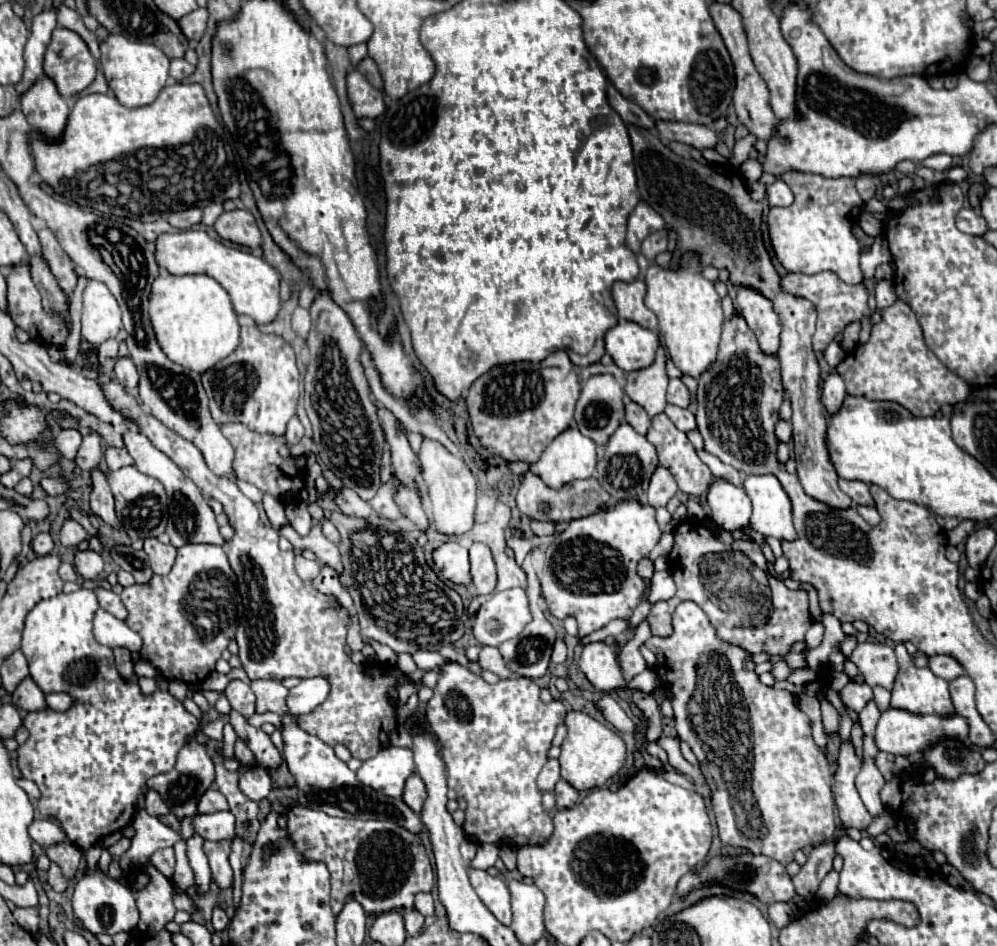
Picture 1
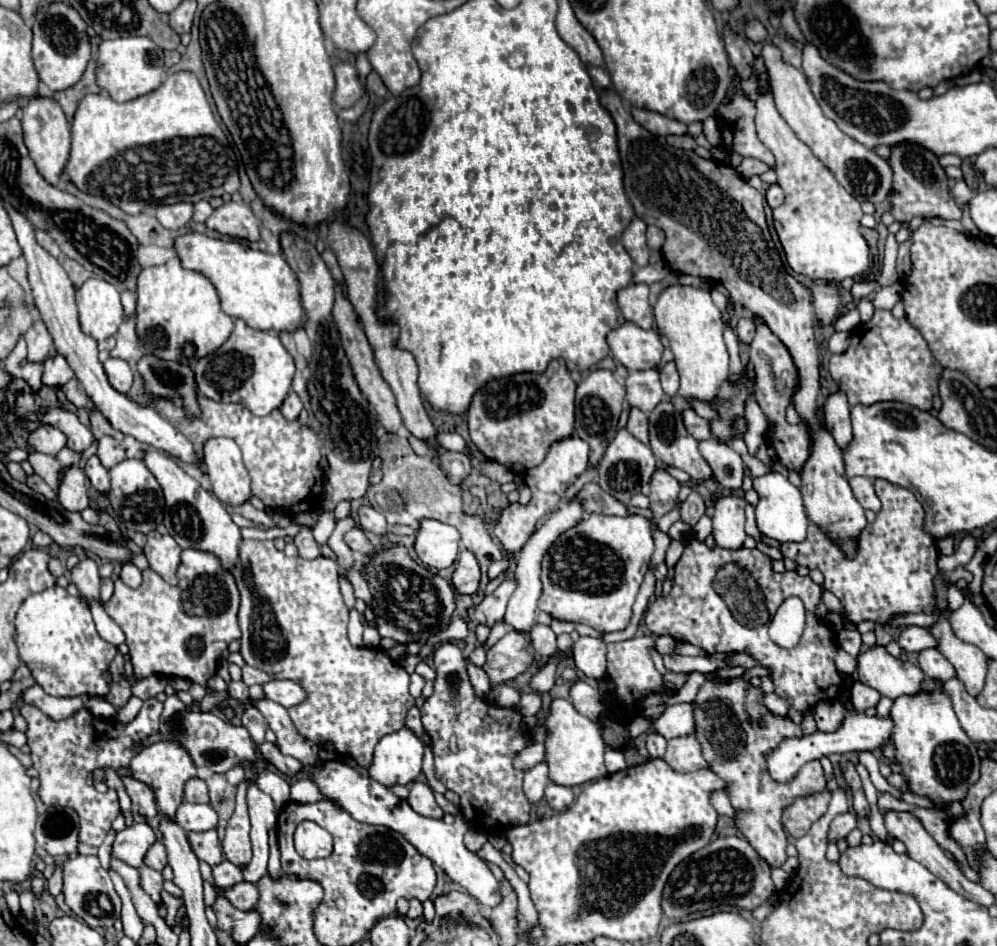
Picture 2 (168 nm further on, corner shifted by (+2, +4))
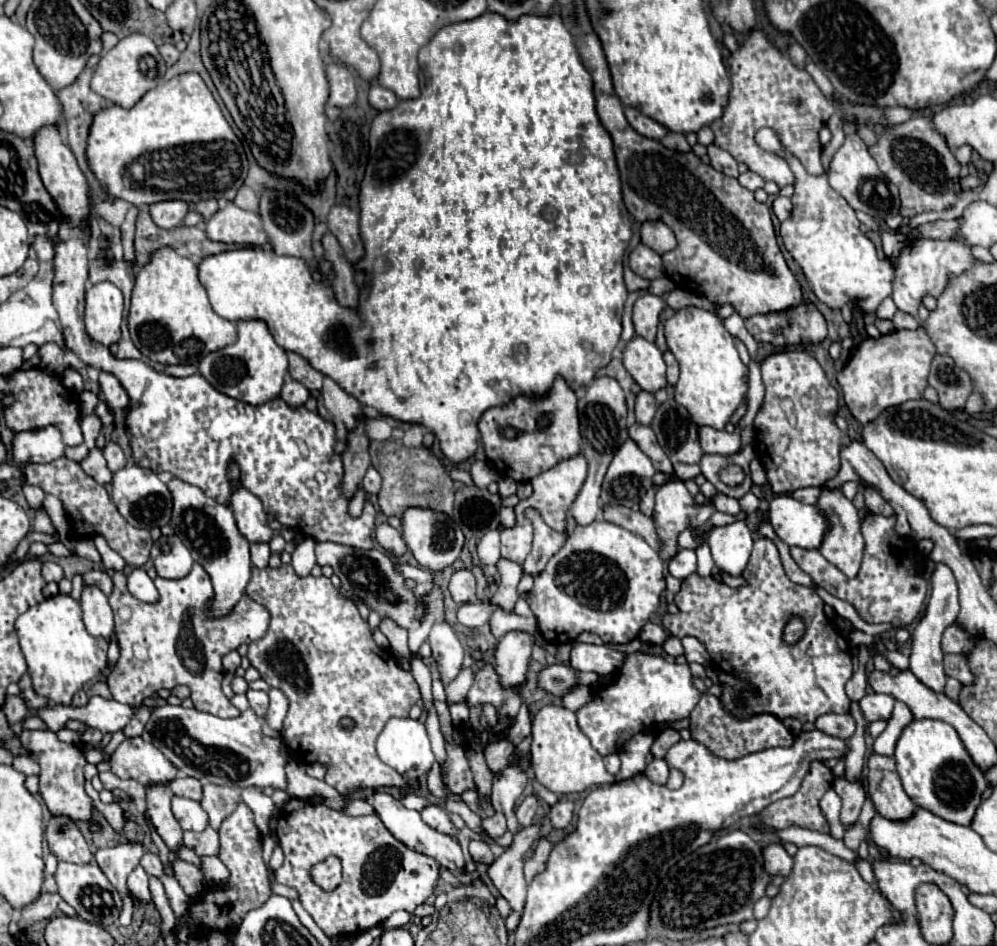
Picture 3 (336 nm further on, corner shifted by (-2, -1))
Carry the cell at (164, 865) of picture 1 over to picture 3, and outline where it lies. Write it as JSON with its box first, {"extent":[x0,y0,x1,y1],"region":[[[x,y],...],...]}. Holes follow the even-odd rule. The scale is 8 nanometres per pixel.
{"extent":[140,852,164,878],"region":[[[146,852],[140,860],[140,866],[150,874],[150,876],[156,876],[156,878],[164,878],[164,868],[162,868],[162,860],[158,854],[152,854],[152,852]]]}

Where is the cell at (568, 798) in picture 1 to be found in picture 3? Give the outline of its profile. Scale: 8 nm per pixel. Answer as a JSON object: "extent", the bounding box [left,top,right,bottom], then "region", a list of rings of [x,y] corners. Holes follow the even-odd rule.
{"extent":[550,796,574,828],"region":[[[560,796],[560,800],[550,808],[550,820],[556,828],[566,828],[574,814],[574,802],[566,796]]]}

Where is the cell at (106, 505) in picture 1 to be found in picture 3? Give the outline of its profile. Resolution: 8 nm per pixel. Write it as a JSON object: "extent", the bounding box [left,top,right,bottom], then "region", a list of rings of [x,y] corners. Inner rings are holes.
{"extent":[80,448,112,484],"region":[[[94,448],[92,452],[90,452],[90,456],[84,460],[84,462],[80,462],[80,466],[82,466],[82,470],[88,474],[88,476],[92,476],[98,484],[110,484],[112,482],[112,472],[108,470],[108,466],[106,466],[106,460],[104,460],[104,456],[102,456],[102,452],[98,450],[98,448]]]}

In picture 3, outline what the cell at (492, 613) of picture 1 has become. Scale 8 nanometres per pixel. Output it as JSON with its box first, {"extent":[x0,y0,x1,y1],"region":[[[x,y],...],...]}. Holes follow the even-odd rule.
{"extent":[458,602,498,628],"region":[[[476,602],[476,604],[462,604],[458,610],[458,620],[468,628],[480,628],[486,622],[490,622],[494,610],[498,610],[498,604],[488,602]]]}

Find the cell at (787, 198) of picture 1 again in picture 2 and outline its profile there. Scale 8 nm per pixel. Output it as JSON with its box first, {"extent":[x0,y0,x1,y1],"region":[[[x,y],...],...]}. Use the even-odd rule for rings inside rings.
{"extent":[766,185,784,209],"region":[[[770,185],[770,187],[768,187],[768,191],[766,191],[766,201],[768,201],[768,205],[770,205],[772,209],[776,209],[778,205],[782,205],[784,193],[782,193],[780,185]]]}

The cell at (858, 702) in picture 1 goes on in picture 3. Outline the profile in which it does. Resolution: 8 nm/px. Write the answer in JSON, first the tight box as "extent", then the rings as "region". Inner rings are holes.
{"extent":[858,694,896,722],"region":[[[866,694],[858,704],[860,704],[866,720],[874,722],[874,720],[888,720],[892,714],[894,702],[896,700],[888,694]]]}

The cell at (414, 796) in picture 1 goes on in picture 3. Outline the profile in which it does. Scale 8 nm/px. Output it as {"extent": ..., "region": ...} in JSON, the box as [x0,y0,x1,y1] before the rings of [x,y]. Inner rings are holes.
{"extent":[420,804,458,836],"region":[[[428,804],[420,814],[422,814],[422,820],[424,820],[428,826],[436,828],[438,832],[444,832],[444,834],[450,834],[450,836],[454,836],[454,834],[458,832],[440,804]]]}

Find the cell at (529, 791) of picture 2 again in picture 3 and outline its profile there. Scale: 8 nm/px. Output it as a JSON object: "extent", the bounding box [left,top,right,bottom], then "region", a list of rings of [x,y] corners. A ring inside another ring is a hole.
{"extent":[516,794,538,828],"region":[[[530,794],[520,802],[520,806],[516,808],[516,816],[524,828],[528,828],[532,824],[536,810],[538,810],[538,796],[536,794]]]}

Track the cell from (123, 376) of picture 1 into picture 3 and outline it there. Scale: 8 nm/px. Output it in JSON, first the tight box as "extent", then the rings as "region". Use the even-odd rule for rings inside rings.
{"extent":[100,372,130,408],"region":[[[100,372],[100,396],[110,408],[126,408],[130,404],[124,386],[110,372]]]}

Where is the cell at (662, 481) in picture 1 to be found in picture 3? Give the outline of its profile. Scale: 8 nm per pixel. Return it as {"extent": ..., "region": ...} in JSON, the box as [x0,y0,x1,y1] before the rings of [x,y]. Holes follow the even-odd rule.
{"extent":[654,480,712,560],"region":[[[682,480],[660,486],[656,492],[656,506],[654,506],[654,524],[658,536],[664,542],[660,558],[662,560],[672,558],[678,552],[676,546],[678,534],[688,526],[690,528],[700,526],[710,518],[710,514],[712,514],[710,504],[698,508]]]}

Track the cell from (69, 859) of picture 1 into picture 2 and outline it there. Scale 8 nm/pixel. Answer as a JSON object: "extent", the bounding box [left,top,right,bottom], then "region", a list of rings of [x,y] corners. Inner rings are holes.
{"extent":[48,867,62,897],"region":[[[56,867],[54,875],[48,879],[48,893],[56,897],[62,891],[62,867]]]}

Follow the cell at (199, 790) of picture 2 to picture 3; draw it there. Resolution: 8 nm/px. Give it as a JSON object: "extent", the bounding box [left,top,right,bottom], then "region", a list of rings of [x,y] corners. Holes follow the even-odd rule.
{"extent":[168,776,202,802],"region":[[[184,776],[184,778],[176,778],[168,784],[170,792],[174,796],[182,796],[182,798],[190,798],[190,800],[196,800],[200,802],[202,800],[202,784],[196,780],[196,778],[190,778],[190,776]]]}

